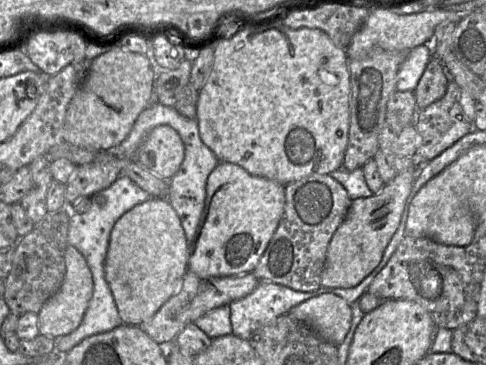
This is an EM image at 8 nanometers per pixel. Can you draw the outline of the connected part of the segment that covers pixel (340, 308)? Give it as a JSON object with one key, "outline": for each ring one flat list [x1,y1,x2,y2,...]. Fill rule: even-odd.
{"outline":[[323,293,294,306,287,314,307,324,328,342,339,345,351,326,351,306,342,297]]}

